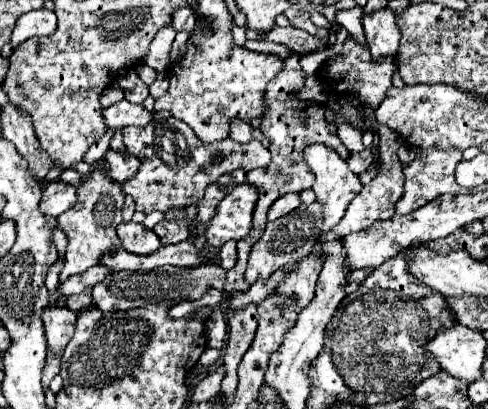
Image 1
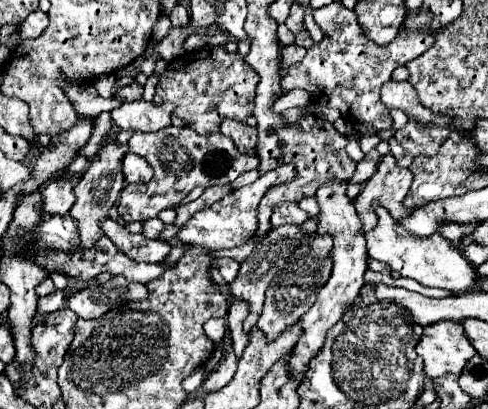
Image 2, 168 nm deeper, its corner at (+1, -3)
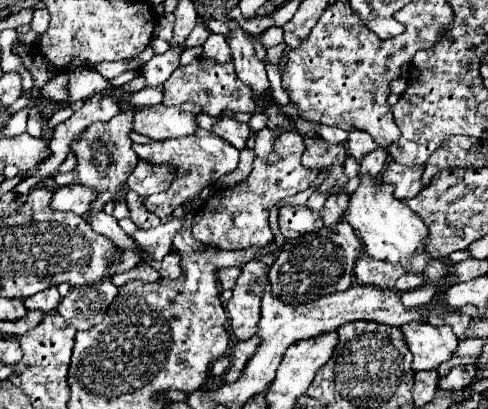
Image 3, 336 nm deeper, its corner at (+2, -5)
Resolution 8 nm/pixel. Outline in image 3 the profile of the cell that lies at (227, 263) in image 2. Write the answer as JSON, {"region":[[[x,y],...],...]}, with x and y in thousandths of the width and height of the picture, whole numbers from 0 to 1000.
{"region":[[[463,653],[463,658],[447,663],[447,682],[451,682],[459,707],[475,707],[484,697],[484,682],[488,682],[492,667],[496,667],[492,653]]]}

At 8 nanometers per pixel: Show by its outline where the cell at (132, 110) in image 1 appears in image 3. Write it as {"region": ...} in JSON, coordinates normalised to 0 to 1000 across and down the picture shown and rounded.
{"region":[[[373,252],[361,262],[316,257],[295,262],[275,286],[275,320],[303,330],[316,345],[357,340],[357,335],[385,335],[402,325],[402,286],[414,276],[410,257]]]}

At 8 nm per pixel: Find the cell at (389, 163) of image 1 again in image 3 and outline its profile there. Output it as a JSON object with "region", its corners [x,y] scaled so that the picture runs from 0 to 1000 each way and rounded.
{"region":[[[799,399],[783,423],[783,443],[807,452],[807,482],[824,491],[836,482],[852,482],[852,472],[861,472],[873,457],[865,447],[865,423],[869,423],[869,403],[824,408],[824,403]]]}

